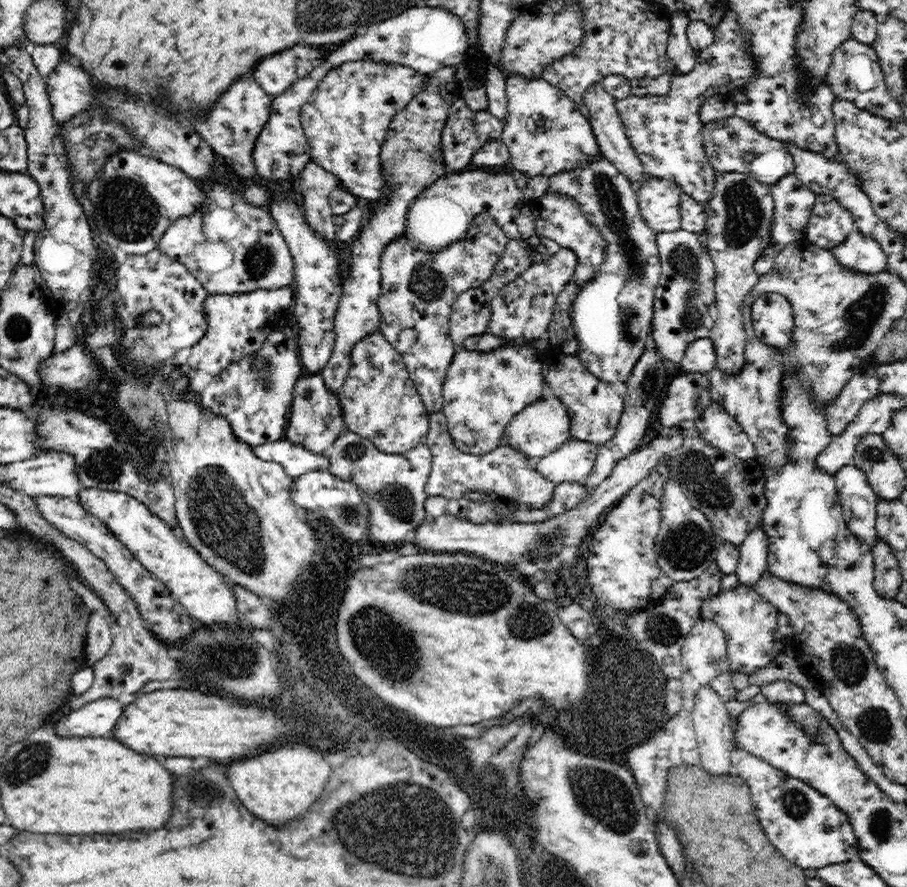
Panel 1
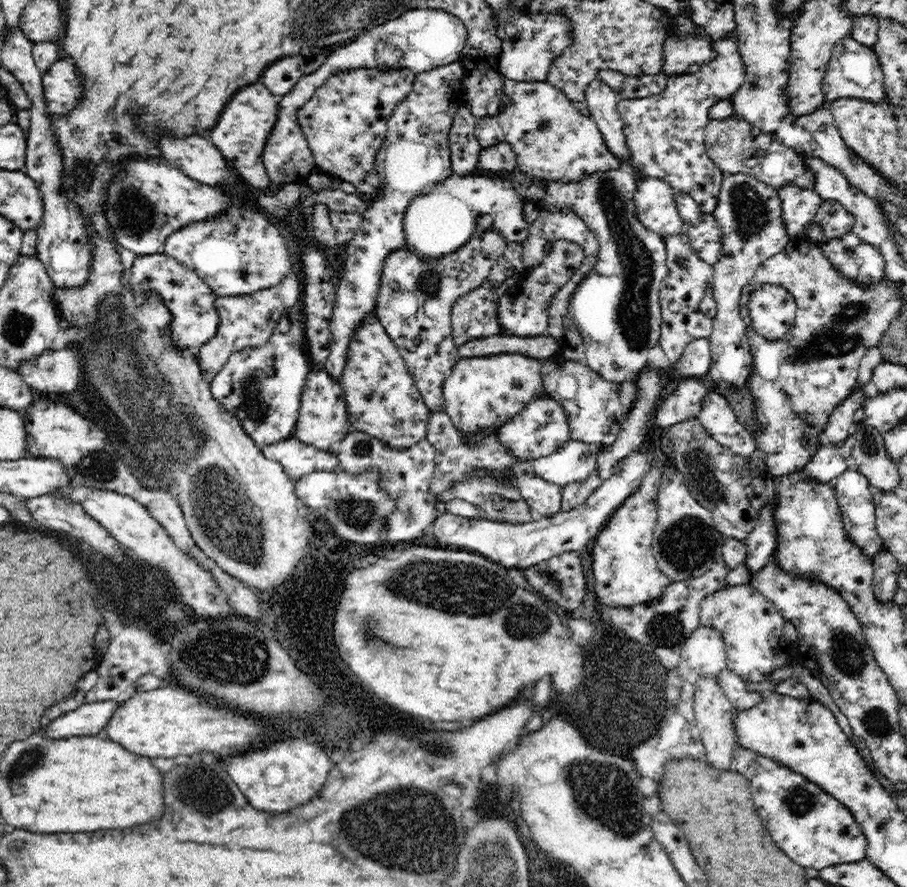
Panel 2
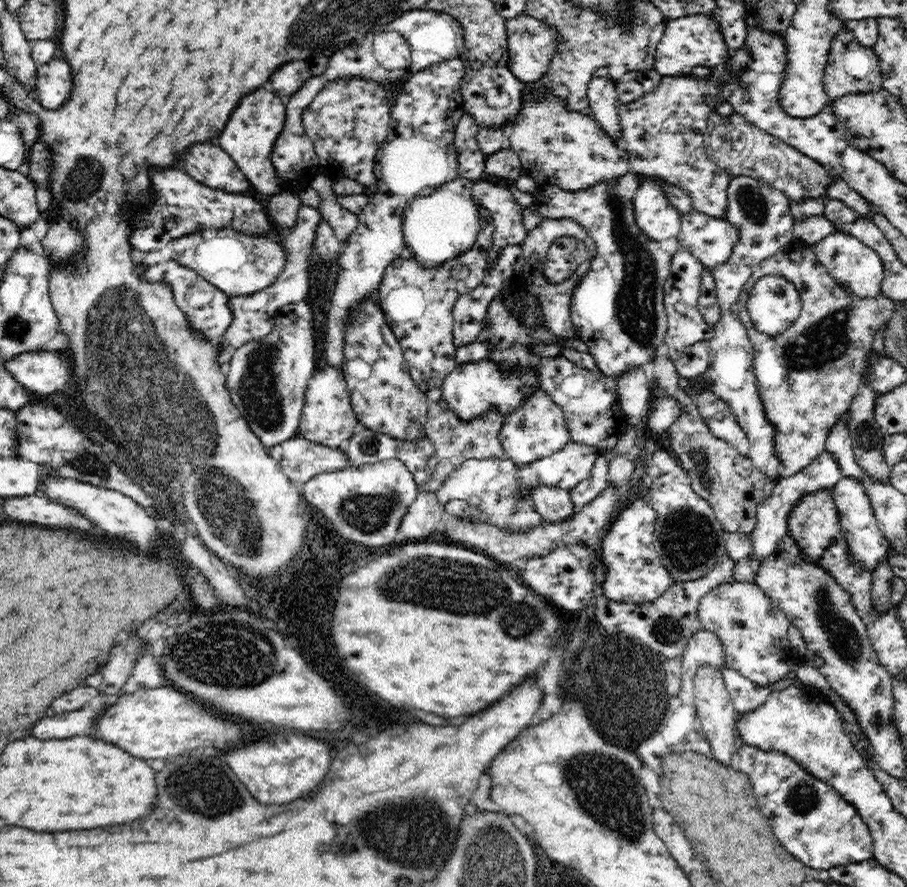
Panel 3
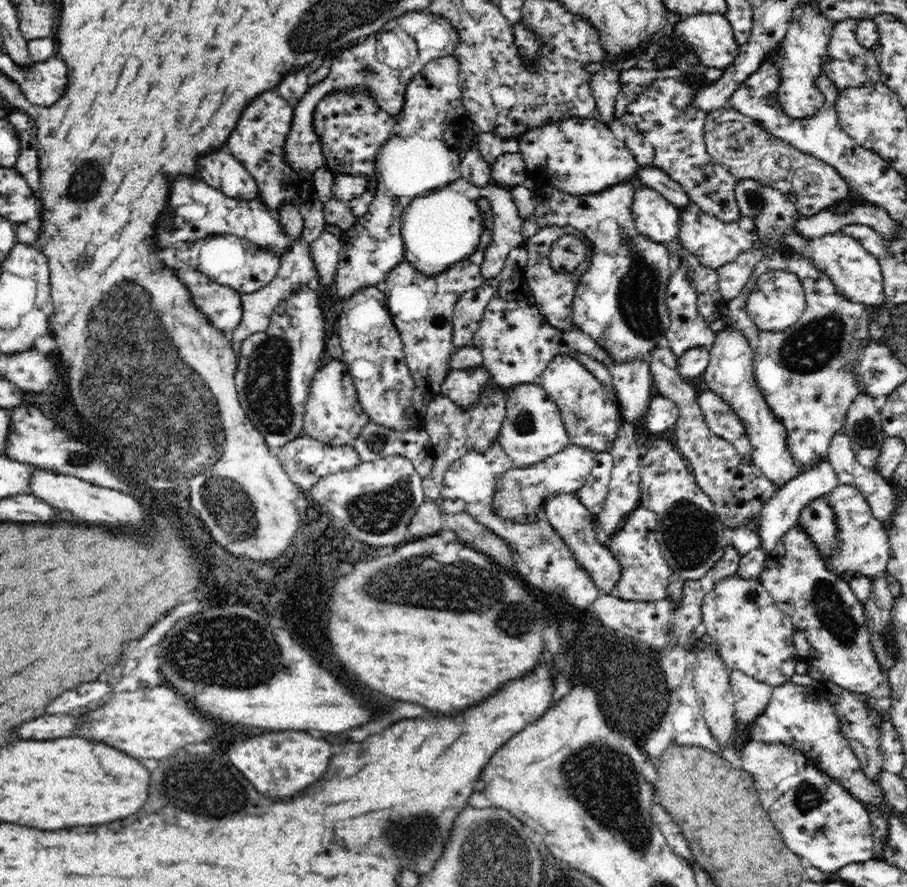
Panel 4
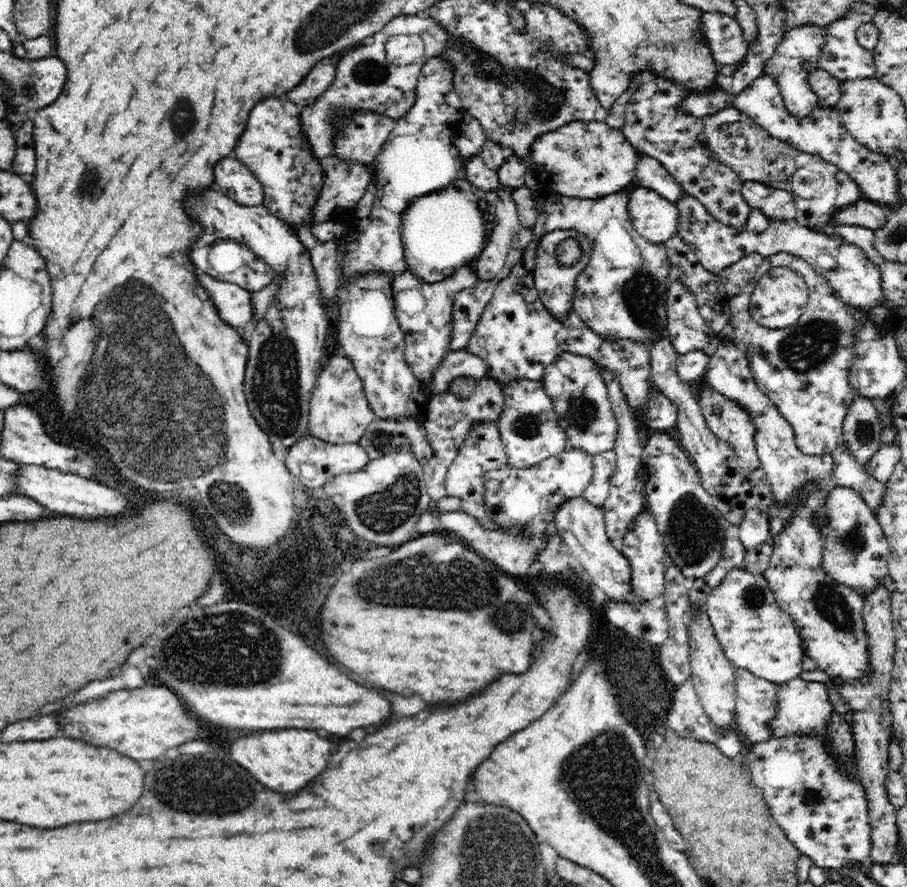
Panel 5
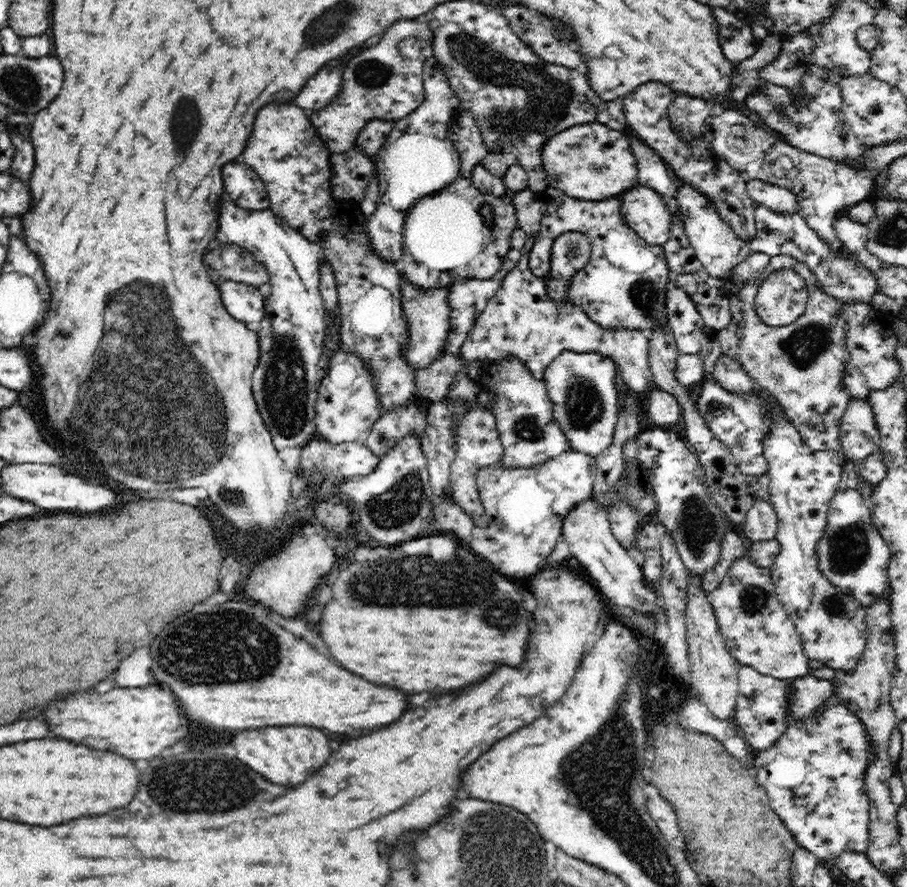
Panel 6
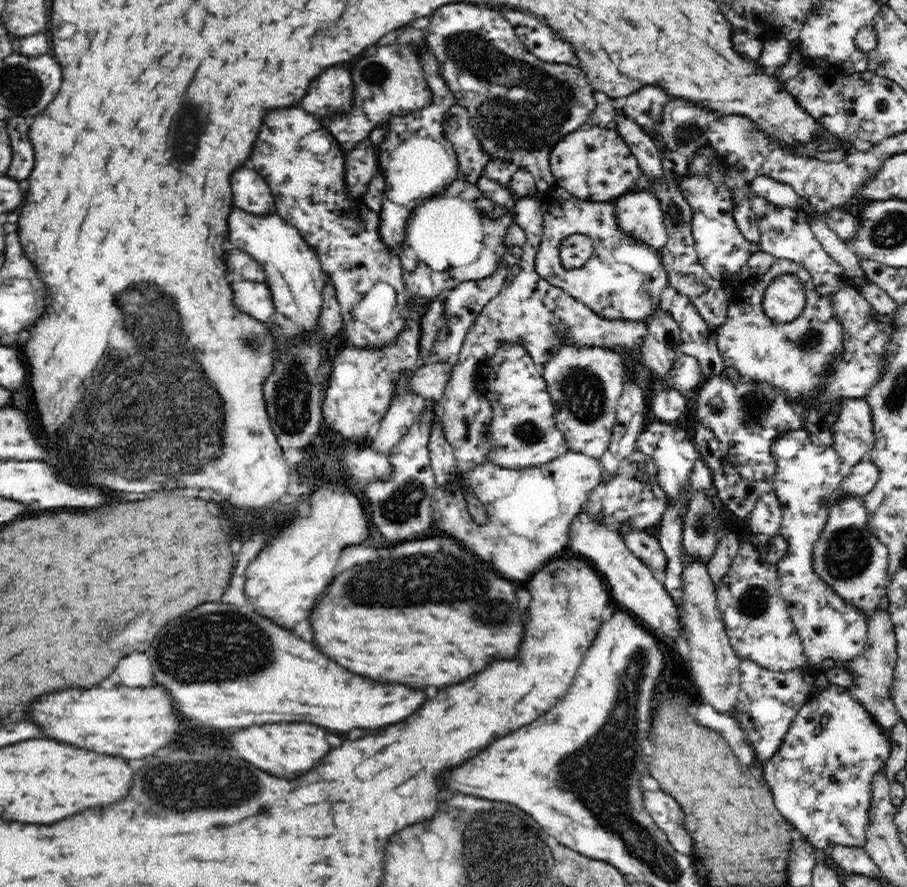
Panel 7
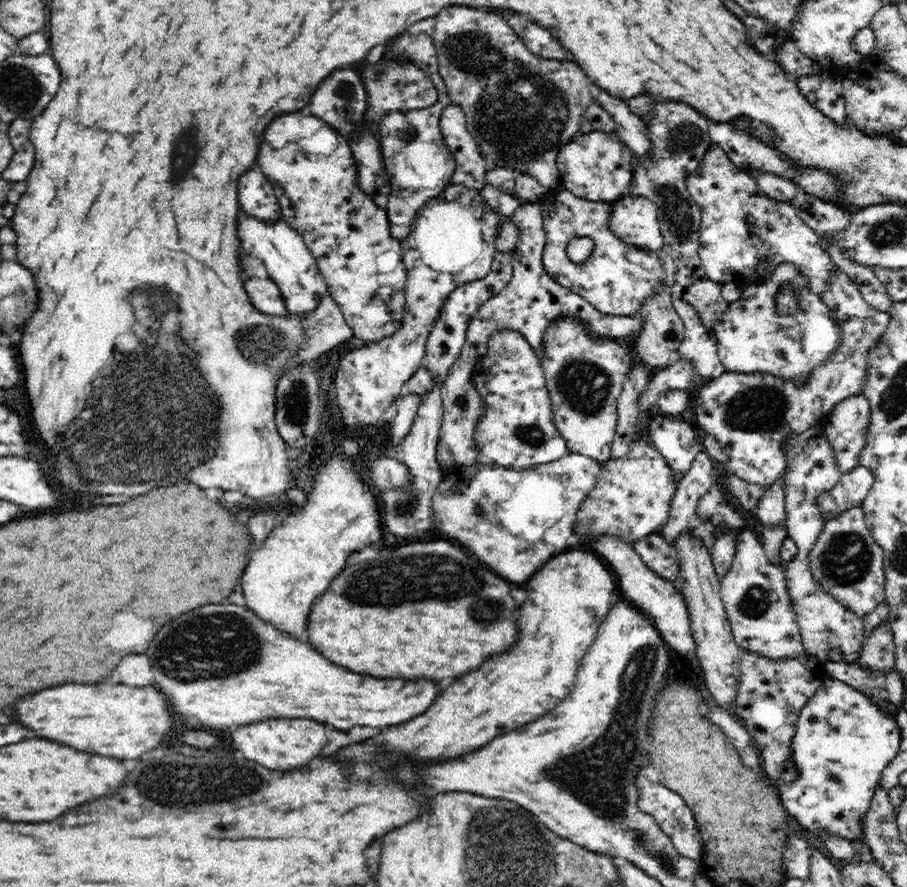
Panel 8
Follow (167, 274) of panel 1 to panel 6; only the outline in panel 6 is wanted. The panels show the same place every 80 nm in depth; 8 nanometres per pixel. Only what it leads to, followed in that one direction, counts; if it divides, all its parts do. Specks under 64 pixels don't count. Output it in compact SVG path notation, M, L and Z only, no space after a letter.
M225 280L220 283L222 299L227 311L236 320L244 320L256 332L262 326L266 298L258 291L258 286Z

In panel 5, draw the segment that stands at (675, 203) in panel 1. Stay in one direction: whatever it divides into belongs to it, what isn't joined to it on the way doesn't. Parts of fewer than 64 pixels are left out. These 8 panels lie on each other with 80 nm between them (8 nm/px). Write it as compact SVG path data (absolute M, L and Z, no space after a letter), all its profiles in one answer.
M634 185L629 193L629 219L639 236L663 244L677 236L679 211L654 190Z

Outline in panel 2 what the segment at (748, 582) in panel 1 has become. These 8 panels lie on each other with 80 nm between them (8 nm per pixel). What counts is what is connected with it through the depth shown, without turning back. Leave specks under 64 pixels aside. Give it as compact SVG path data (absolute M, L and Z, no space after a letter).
M775 496L766 508L762 508L756 517L752 532L745 538L747 546L745 564L752 576L768 564L777 545L777 524L773 519Z

